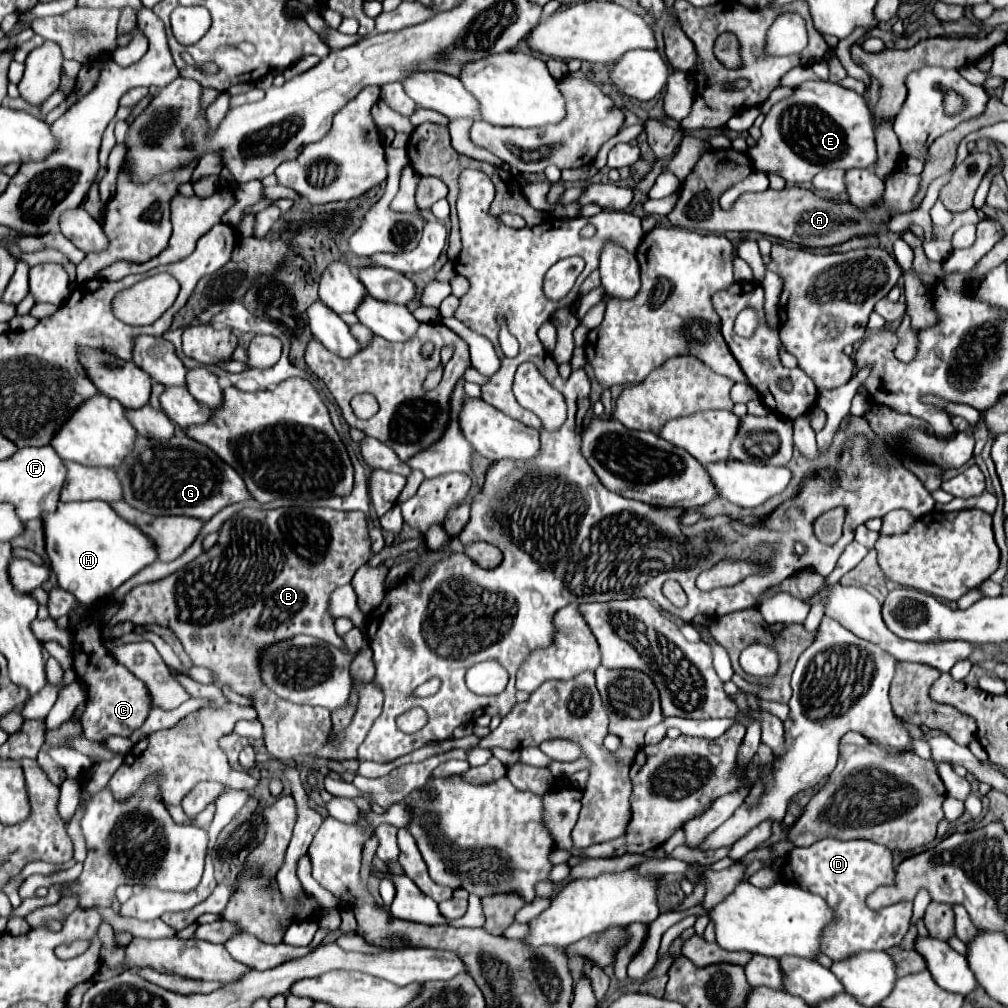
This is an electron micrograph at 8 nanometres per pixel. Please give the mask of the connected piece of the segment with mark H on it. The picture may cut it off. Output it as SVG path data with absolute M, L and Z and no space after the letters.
M99 500L67 502L67 504L59 502L57 508L49 514L43 514L41 520L43 520L45 552L49 558L49 566L51 566L53 574L57 576L59 586L63 586L63 590L71 592L83 608L89 606L91 602L107 596L109 592L117 590L125 580L129 580L141 568L145 568L147 564L157 560L155 544L143 532L139 532L137 526L133 526L127 520L123 520L121 516L117 516L115 510L107 502L99 502Z

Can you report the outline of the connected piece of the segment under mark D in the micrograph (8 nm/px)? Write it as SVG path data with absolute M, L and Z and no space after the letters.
M819 840L809 848L793 848L781 866L781 880L821 896L831 912L833 922L821 932L821 952L831 960L843 960L859 950L887 950L897 946L911 926L911 902L871 910L865 904L869 892L891 886L895 880L893 852L871 840Z

